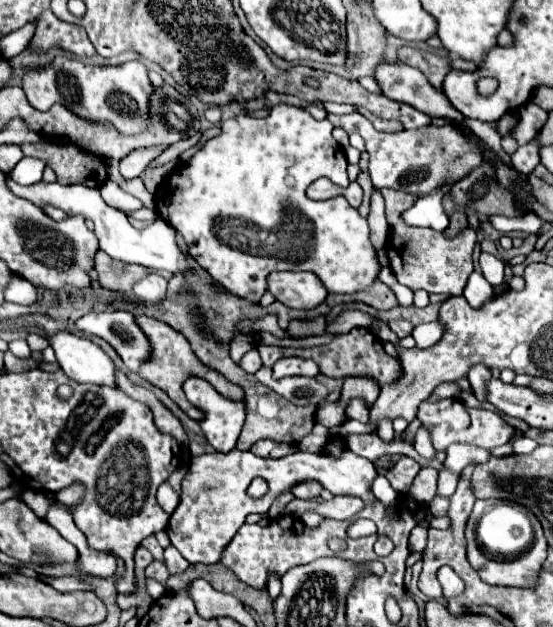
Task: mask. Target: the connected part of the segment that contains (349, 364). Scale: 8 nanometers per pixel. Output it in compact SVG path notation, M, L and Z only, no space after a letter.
M353 328L347 334L339 334L335 336L333 342L325 344L325 346L315 346L315 348L279 348L279 346L261 346L257 344L261 358L263 358L263 366L273 366L277 360L285 358L285 356L299 356L299 358L309 358L313 360L321 374L329 376L329 378L349 378L349 376L361 376L361 378L373 378L379 386L397 382L401 378L401 362L393 356L389 356L383 350L381 340L371 334L367 328Z

